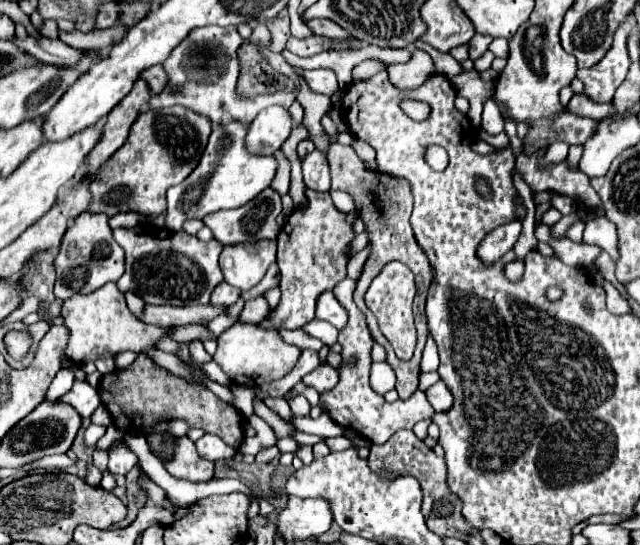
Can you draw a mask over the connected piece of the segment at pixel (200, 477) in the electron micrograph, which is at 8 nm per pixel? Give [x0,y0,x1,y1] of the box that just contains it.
[162,438,214,482]

